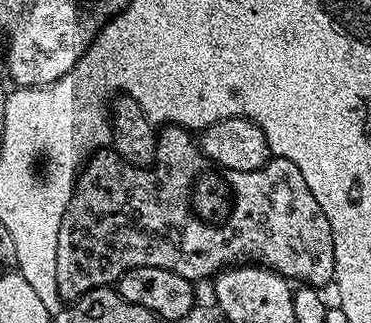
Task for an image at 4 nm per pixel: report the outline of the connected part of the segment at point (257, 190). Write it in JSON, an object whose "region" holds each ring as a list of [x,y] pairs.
{"region":[[[168,124],[166,127],[160,128],[158,130],[157,140],[155,143],[155,161],[149,167],[144,167],[142,165],[131,165],[128,161],[123,160],[118,153],[107,147],[92,153],[91,156],[87,158],[85,164],[82,166],[82,168],[80,168],[76,176],[75,188],[71,195],[71,202],[65,211],[65,215],[61,219],[61,231],[57,231],[57,291],[59,292],[59,296],[63,298],[64,302],[73,302],[78,299],[82,293],[88,293],[88,291],[91,289],[101,289],[104,287],[114,286],[116,282],[118,282],[119,277],[121,275],[125,275],[125,271],[129,271],[133,267],[165,267],[169,271],[173,271],[185,279],[189,279],[192,281],[192,283],[199,283],[199,280],[201,280],[202,277],[207,277],[207,279],[214,278],[216,273],[221,273],[224,269],[230,266],[238,265],[240,263],[251,263],[254,262],[256,258],[267,259],[263,257],[275,257],[275,262],[273,262],[274,268],[278,273],[281,274],[282,277],[288,278],[292,282],[310,283],[316,287],[324,287],[323,285],[330,286],[332,282],[334,282],[335,256],[333,255],[333,231],[331,230],[331,224],[325,215],[325,211],[321,207],[321,203],[317,203],[317,198],[315,198],[313,195],[313,191],[309,191],[309,183],[305,183],[305,175],[301,175],[301,171],[297,171],[297,163],[293,163],[284,157],[272,156],[270,160],[268,160],[267,164],[264,165],[262,169],[258,169],[257,171],[233,171],[232,169],[221,169],[215,164],[214,161],[211,161],[207,156],[204,155],[200,142],[196,140],[196,138],[194,141],[194,139],[191,137],[194,136],[192,136],[188,130],[182,129],[179,125]]]}

